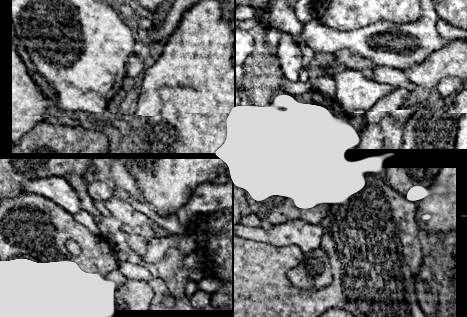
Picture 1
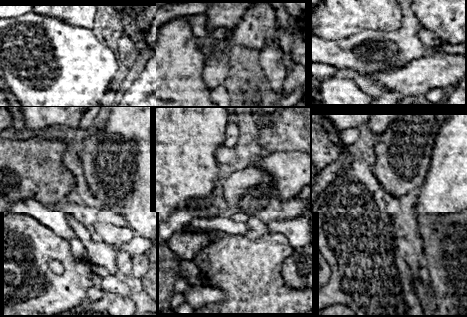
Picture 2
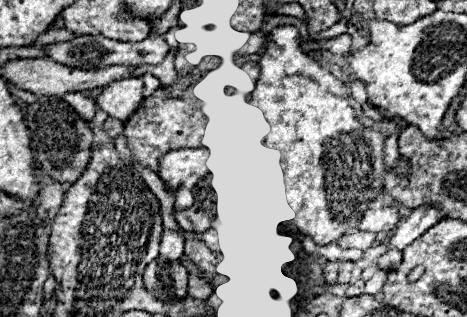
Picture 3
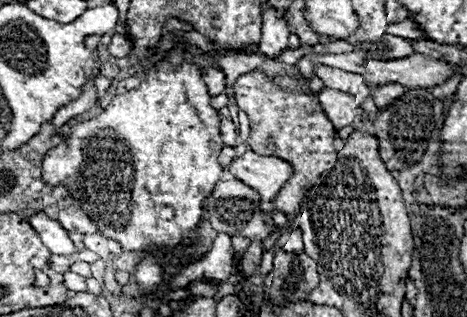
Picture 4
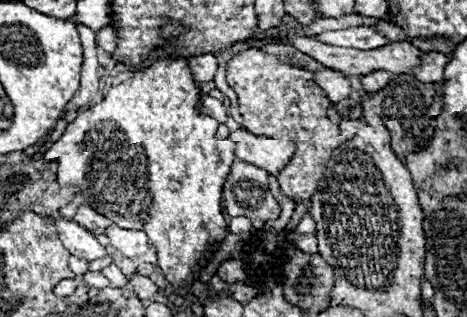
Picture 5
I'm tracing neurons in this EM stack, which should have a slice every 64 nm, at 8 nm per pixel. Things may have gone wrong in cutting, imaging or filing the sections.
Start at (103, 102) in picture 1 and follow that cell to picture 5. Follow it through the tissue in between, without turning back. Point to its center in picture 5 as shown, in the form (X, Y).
(39, 60)

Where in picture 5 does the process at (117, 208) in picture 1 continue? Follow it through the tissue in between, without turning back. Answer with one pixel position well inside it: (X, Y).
(134, 244)

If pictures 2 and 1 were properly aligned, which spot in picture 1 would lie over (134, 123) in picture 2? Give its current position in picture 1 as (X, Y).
(158, 110)

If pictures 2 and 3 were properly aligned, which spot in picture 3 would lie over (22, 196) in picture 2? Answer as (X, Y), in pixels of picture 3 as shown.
(438, 195)

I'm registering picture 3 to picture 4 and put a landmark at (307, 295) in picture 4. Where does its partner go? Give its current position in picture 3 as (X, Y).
(152, 305)

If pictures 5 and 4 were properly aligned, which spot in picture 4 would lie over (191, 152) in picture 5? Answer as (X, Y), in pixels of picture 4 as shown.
(179, 171)

